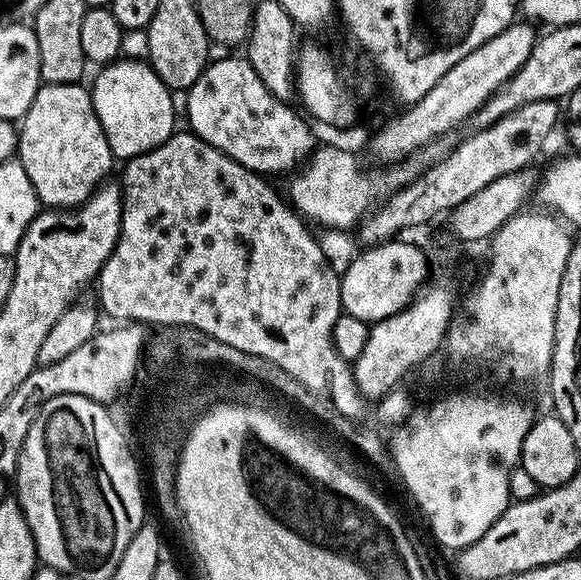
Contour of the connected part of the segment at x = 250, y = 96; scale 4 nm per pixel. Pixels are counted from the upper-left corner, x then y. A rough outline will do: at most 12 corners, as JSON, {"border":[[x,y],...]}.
{"border":[[245,58],[186,91],[190,131],[251,172],[290,173],[312,125]]}

